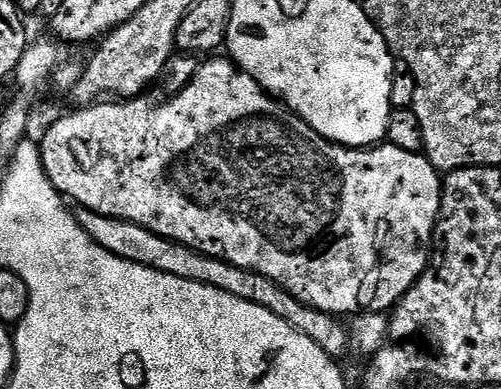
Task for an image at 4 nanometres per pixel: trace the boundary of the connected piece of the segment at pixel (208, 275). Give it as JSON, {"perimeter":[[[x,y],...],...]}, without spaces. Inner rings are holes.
{"perimeter":[[[86,207],[80,208],[76,216],[77,224],[88,233],[91,241],[107,249],[107,253],[150,267],[159,273],[167,273],[171,277],[183,277],[183,281],[195,281],[199,285],[211,285],[215,289],[223,289],[223,293],[231,293],[231,297],[243,297],[243,301],[263,305],[263,309],[275,313],[275,317],[283,317],[283,321],[299,329],[299,333],[307,333],[307,337],[311,337],[311,341],[315,341],[315,345],[319,345],[319,349],[323,349],[323,353],[327,353],[331,358],[341,361],[344,360],[345,354],[350,354],[349,328],[344,318],[320,311],[299,301],[291,293],[287,293],[287,289],[275,285],[275,281],[251,269],[231,265],[226,259],[216,259],[210,255],[204,255],[194,247],[176,243],[167,237],[159,237],[159,233],[151,233],[151,229],[143,229],[143,225],[135,225],[131,221],[100,215]]]}

